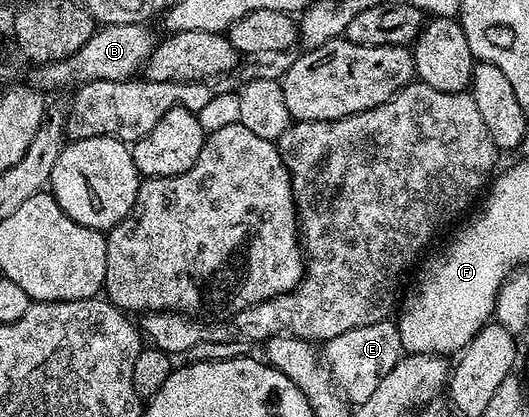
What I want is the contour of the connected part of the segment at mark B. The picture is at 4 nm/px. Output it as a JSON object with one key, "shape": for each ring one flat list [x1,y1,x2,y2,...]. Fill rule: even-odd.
{"shape":[[111,24,100,26,89,41,67,57,65,60,42,64,36,71,36,86,49,93,53,89,75,87,93,80,107,80,111,82,126,81,134,78,147,62,155,48,157,41,146,24]]}

